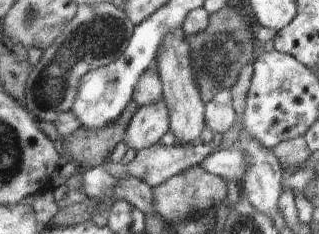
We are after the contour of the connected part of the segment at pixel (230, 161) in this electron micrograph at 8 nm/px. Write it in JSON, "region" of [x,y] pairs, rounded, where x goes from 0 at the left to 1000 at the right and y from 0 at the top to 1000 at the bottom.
{"region":[[[737,620],[721,637],[693,637],[655,658],[624,709],[661,748],[696,756],[712,774],[740,769],[752,782],[774,722],[777,684],[765,645]]]}

